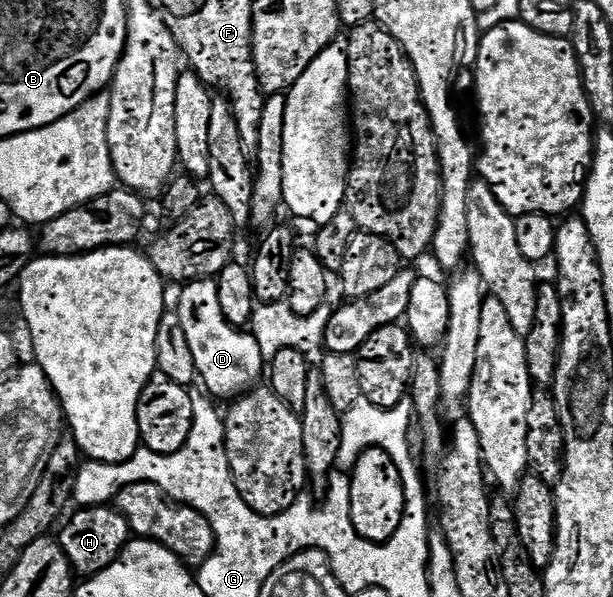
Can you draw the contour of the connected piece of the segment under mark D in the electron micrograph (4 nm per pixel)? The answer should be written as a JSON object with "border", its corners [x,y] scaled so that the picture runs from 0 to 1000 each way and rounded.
{"border":[[[349,467],[313,469],[294,484],[292,513],[285,521],[303,554],[312,596],[318,605],[326,638],[336,658],[349,668],[377,670],[408,655],[419,635],[427,635],[436,606],[423,586],[423,573],[411,554],[385,551],[364,533],[359,518],[356,479]]]}

